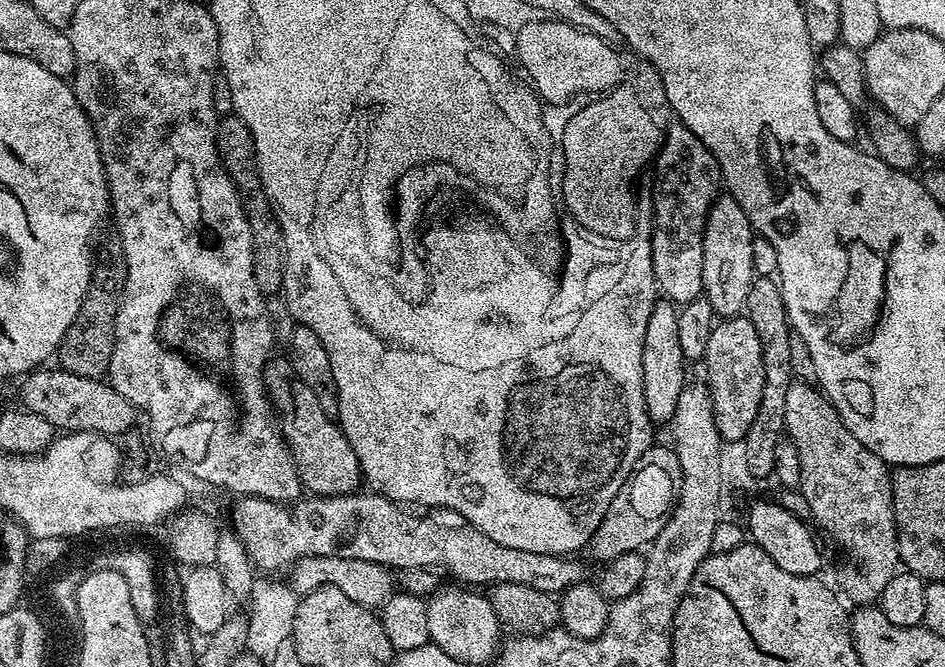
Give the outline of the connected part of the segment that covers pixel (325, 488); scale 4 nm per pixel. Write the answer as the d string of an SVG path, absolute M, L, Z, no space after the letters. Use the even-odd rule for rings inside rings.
M287 359L275 361L266 376L266 392L278 413L280 435L288 443L290 454L300 471L300 483L317 496L350 496L362 484L358 454L350 446L346 434L335 419L328 417L313 390L292 373ZM309 488L309 489L308 489Z

